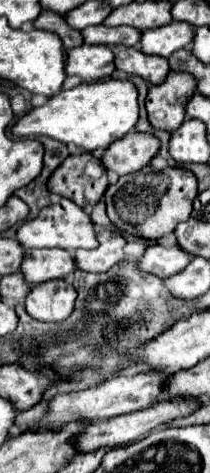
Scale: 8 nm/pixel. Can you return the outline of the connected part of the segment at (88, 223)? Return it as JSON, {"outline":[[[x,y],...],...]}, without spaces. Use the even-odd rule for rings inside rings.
{"outline":[[[60,198],[56,204],[42,208],[40,214],[34,220],[26,220],[16,234],[16,240],[30,250],[30,248],[62,248],[62,250],[78,250],[78,248],[96,248],[96,232],[94,232],[94,222],[90,216],[72,200]]]}

